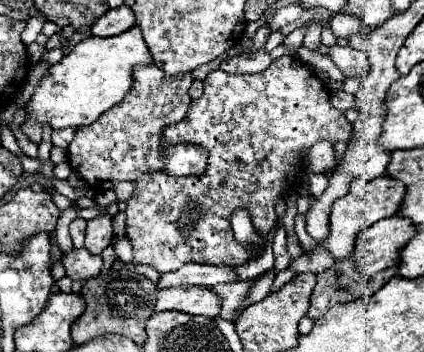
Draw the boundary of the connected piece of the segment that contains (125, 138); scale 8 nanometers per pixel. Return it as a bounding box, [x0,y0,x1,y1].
[66,63,208,191]

